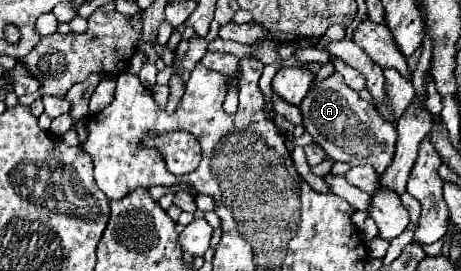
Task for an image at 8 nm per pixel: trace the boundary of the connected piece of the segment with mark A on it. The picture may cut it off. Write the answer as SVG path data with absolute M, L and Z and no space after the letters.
M334 73L310 91L300 103L304 127L314 137L314 141L332 157L348 165L372 165L378 175L382 175L394 158L396 147L396 127L380 117L376 107L362 101L360 95L344 85L344 79Z

